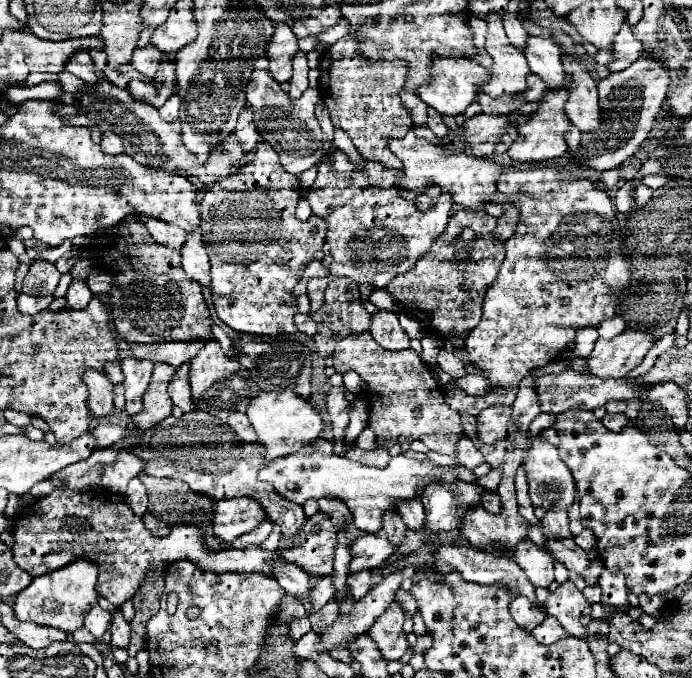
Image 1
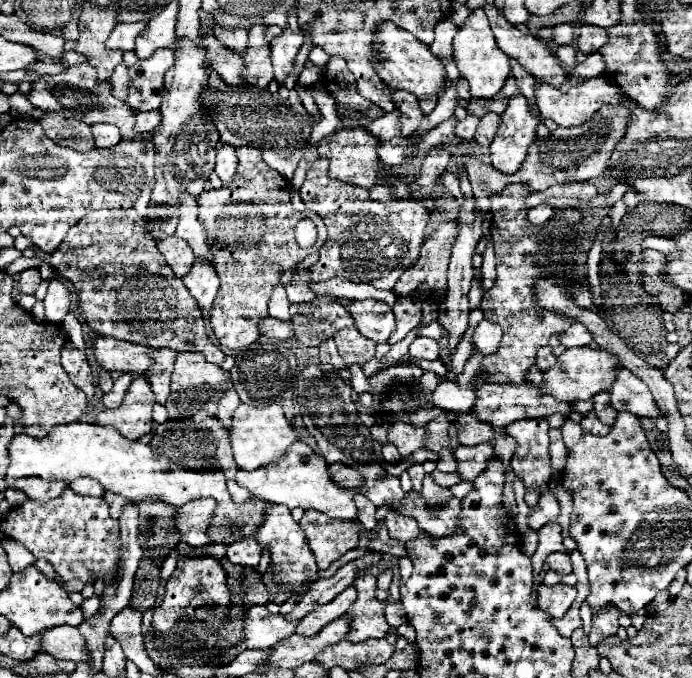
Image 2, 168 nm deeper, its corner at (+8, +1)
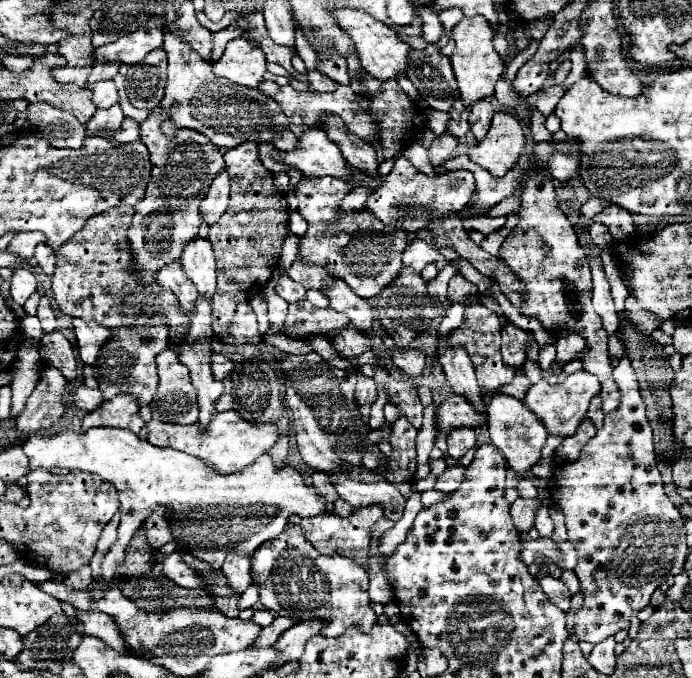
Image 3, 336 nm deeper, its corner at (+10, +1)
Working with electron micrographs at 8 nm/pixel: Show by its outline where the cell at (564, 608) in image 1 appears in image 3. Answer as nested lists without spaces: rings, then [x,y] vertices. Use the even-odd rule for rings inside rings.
[[[536,574],[536,578],[538,578],[540,588],[548,596],[548,600],[552,604],[556,604],[562,612],[568,612],[568,608],[570,608],[570,592],[568,592],[566,584],[562,580],[556,580],[556,578],[548,576],[548,574]]]

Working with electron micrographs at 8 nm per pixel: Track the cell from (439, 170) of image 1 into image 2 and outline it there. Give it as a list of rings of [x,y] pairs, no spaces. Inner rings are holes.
[[[340,128],[336,134],[332,134],[320,142],[318,156],[330,158],[330,176],[332,178],[362,186],[366,190],[372,190],[380,180],[386,180],[392,176],[390,170],[386,170],[386,166],[380,162],[378,148],[380,148],[380,140],[376,140],[376,136],[372,136],[368,130],[364,130],[364,128],[352,128],[352,130]]]

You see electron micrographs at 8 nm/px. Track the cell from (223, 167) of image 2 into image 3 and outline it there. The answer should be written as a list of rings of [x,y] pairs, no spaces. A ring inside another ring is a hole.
[[[224,170],[214,180],[214,184],[210,188],[210,194],[206,194],[206,200],[202,200],[202,206],[200,206],[200,218],[208,226],[216,224],[220,220],[220,216],[226,212],[228,192],[230,192],[230,184],[228,184],[228,174]]]

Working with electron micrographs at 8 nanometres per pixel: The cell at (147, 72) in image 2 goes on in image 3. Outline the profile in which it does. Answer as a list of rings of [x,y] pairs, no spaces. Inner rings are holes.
[[[156,48],[142,60],[142,64],[130,66],[126,74],[126,92],[130,102],[142,110],[154,110],[160,106],[166,86],[166,52]]]

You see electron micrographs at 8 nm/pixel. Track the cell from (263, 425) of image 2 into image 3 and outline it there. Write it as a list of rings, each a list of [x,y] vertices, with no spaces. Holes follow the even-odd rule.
[[[234,410],[214,414],[214,418],[208,422],[206,428],[200,428],[198,422],[180,426],[180,424],[166,424],[160,420],[150,420],[146,424],[146,428],[148,428],[150,444],[182,450],[190,456],[196,456],[196,458],[204,460],[206,464],[210,464],[218,474],[230,474],[230,472],[238,472],[242,468],[246,468],[258,456],[266,454],[278,440],[276,424],[250,424],[250,422],[242,420],[240,414]]]

